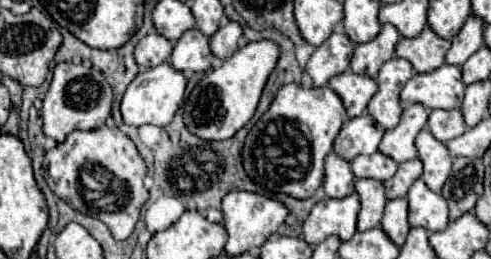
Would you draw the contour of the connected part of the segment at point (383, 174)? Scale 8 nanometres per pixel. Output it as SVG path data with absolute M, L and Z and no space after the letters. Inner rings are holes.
M374 152L370 156L356 156L352 162L352 172L356 178L376 178L386 182L396 174L398 162L382 152Z

